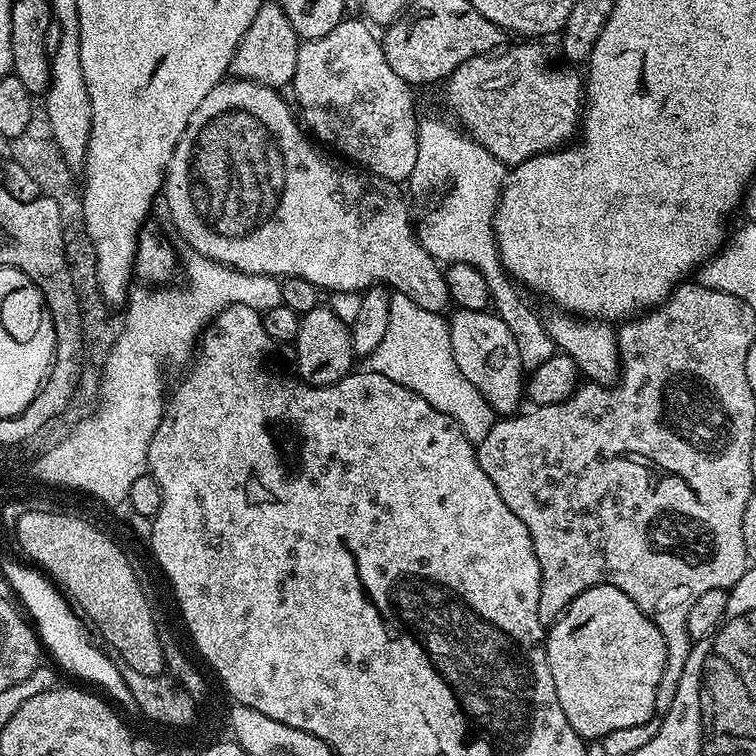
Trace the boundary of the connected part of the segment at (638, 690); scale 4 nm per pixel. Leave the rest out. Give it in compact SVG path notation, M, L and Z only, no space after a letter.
M596 584L592 588L587 588L582 594L578 594L578 598L574 598L574 602L570 602L564 613L547 629L544 645L550 666L550 678L554 678L554 690L558 694L558 706L562 706L562 714L566 714L566 722L570 722L570 726L579 734L581 740L598 742L606 734L614 734L614 730L642 726L647 720L656 716L658 682L662 682L662 670L668 665L666 638L662 638L662 630L658 630L658 626L654 626L652 619L646 614L642 614L642 610L638 610L638 606L634 606L634 602L630 602L630 598L626 598L626 594L622 594L622 590L609 584Z

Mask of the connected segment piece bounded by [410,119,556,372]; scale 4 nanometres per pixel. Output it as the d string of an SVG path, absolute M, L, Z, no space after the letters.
M424 120L418 124L418 162L412 171L410 187L416 192L448 192L436 208L428 208L421 214L420 220L415 225L416 237L420 239L420 245L429 252L441 265L466 264L474 266L482 278L486 278L486 286L489 299L495 315L500 316L510 332L514 334L514 340L518 345L518 356L525 371L531 372L546 362L546 359L555 355L556 347L549 335L546 334L543 321L538 315L534 315L522 300L512 278L500 265L500 257L494 251L494 233L492 231L492 214L494 205L500 198L500 190L504 186L506 166L490 150L486 150L477 140L472 139L467 132L461 130L455 123L447 124L444 120Z

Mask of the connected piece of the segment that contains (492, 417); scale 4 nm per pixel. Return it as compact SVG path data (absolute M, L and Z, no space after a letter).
M399 294L392 296L390 302L390 326L386 326L386 334L382 342L373 350L370 357L371 371L382 374L426 398L434 410L442 410L466 434L466 438L478 442L490 434L496 423L497 413L466 382L466 374L458 370L458 362L454 362L454 350L450 346L447 319L441 313L422 310L418 302Z

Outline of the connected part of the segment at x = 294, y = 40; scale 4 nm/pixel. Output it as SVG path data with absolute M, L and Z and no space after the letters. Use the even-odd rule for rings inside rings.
M266 2L258 10L258 14L254 14L254 20L250 22L234 50L231 75L242 80L253 80L256 84L266 84L277 90L283 89L283 84L284 87L291 85L294 78L294 66L301 43L279 2Z

